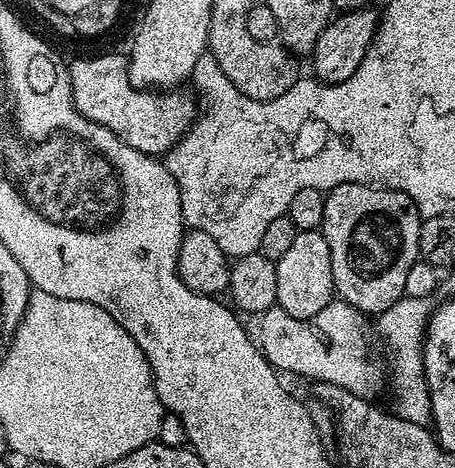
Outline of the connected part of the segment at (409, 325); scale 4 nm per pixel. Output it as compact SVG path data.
M402 297L391 305L382 315L376 316L377 331L385 338L385 347L389 350L389 379L393 382L393 403L396 414L407 421L428 424L432 420L431 399L423 369L423 345L425 328L429 325L434 304L426 299Z

